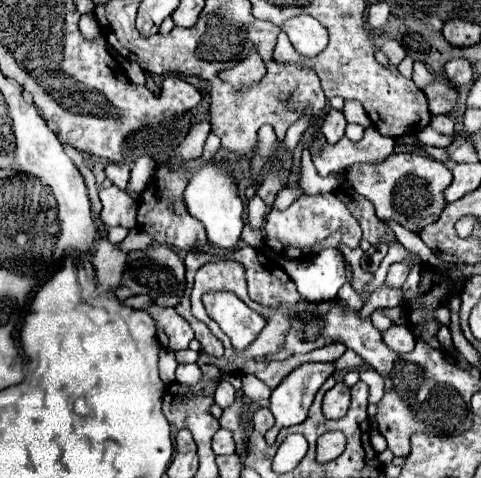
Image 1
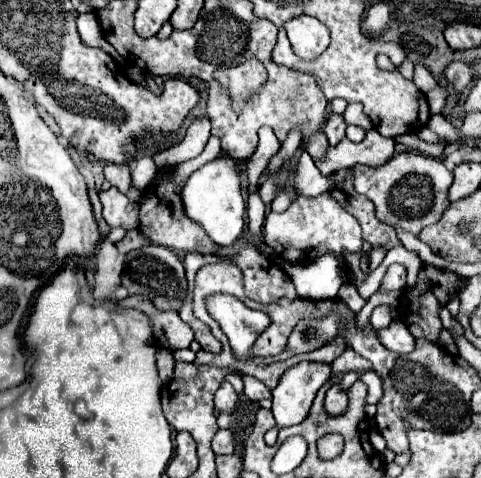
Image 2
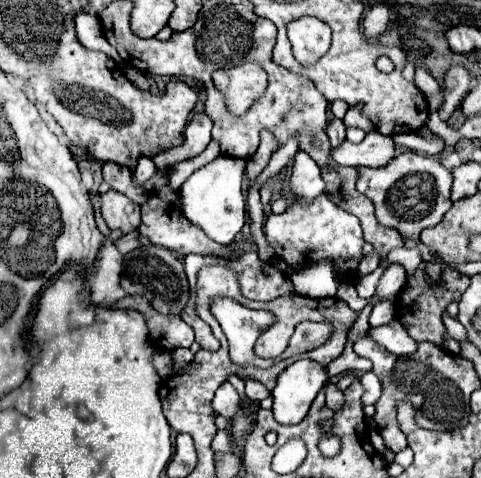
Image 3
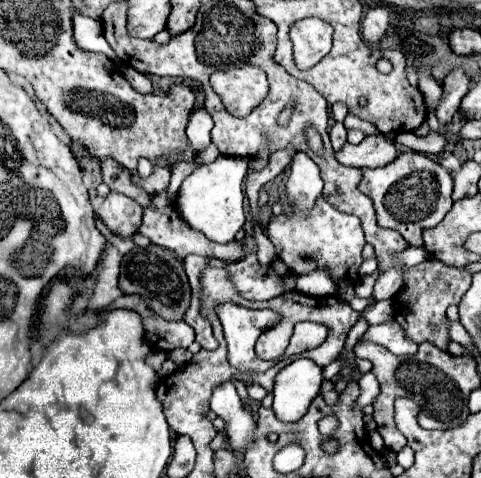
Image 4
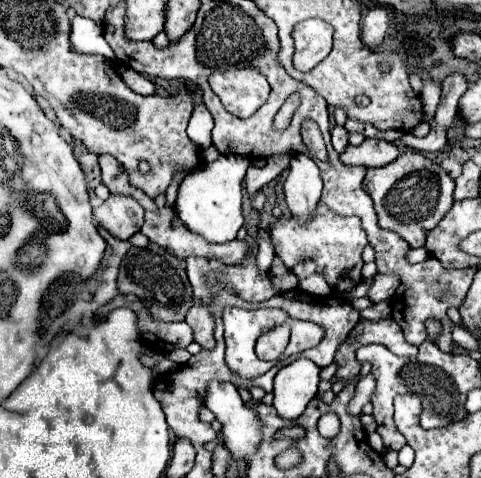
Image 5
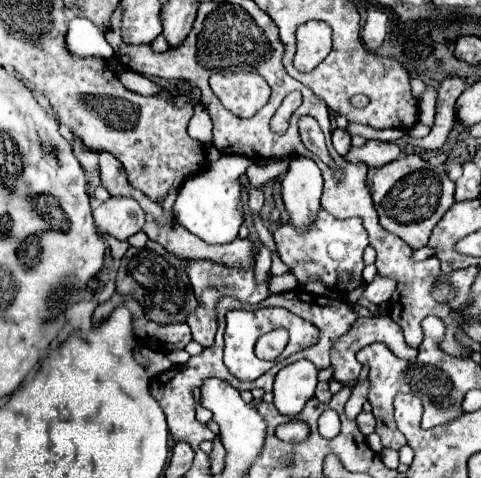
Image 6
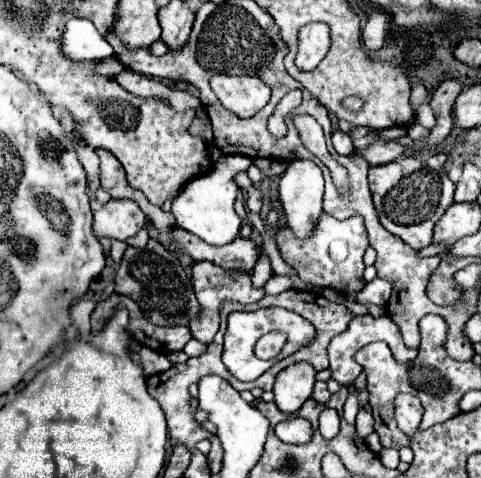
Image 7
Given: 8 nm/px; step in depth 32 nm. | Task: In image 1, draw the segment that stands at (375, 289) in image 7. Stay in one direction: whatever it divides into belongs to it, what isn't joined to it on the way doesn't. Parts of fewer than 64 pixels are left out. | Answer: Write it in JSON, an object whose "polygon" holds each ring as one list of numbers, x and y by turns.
{"polygon":[[400,262,400,264,392,264,390,270,388,270,388,276,386,276,386,286,388,288,402,288,402,284,406,282,406,276,408,276,408,264,406,262]]}

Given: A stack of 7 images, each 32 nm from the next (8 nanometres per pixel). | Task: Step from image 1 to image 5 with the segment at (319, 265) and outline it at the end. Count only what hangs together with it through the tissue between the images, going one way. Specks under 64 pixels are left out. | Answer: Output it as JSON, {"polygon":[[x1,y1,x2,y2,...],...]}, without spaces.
{"polygon":[[308,276,306,280,300,280,298,284,304,292,314,294,314,296,328,296,332,292,332,286,326,284,326,280,322,276]]}

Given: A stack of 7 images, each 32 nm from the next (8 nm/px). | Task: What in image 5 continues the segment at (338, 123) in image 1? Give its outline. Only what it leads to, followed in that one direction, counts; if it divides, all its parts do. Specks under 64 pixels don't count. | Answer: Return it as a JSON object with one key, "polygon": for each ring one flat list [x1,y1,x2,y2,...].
{"polygon":[[334,126,332,128,332,146,336,148,338,154,342,154,346,150,346,146,348,146,348,132,346,132,346,128,342,128,342,126]]}

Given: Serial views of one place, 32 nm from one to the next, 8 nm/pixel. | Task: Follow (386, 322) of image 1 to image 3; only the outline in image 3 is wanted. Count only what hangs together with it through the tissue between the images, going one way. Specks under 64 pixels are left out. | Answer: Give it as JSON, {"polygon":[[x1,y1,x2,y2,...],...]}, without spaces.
{"polygon":[[382,300,382,302,378,302,372,308,368,320,370,320,370,326,380,326,384,322,390,322,392,318,394,318,394,306,392,306,392,302,390,300]]}

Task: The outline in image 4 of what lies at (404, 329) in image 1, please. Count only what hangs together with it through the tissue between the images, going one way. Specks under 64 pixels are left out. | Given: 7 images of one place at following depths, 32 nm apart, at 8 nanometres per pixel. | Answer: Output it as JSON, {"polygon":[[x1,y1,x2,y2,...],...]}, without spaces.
{"polygon":[[388,320,376,326,370,324,360,340,382,344,396,356,414,356,418,352,418,346,406,340,404,330,400,328,400,324,396,324,396,320]]}

